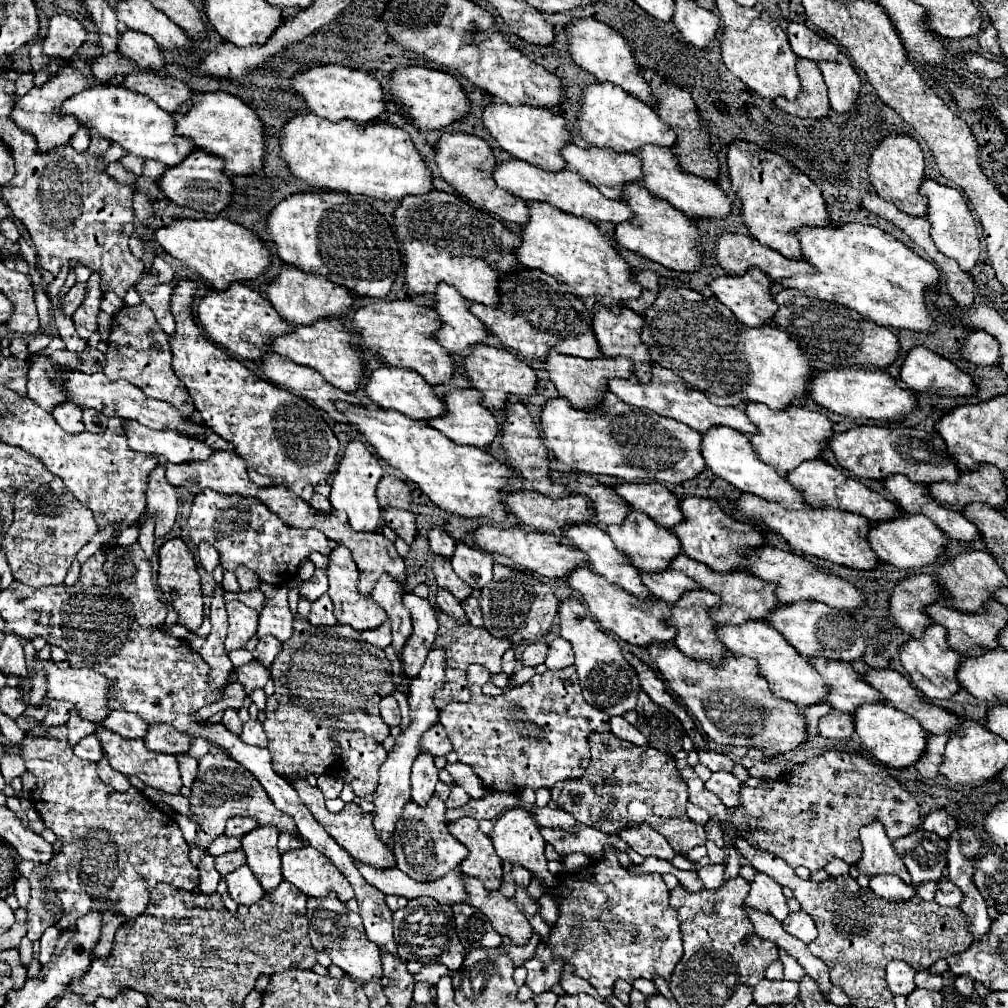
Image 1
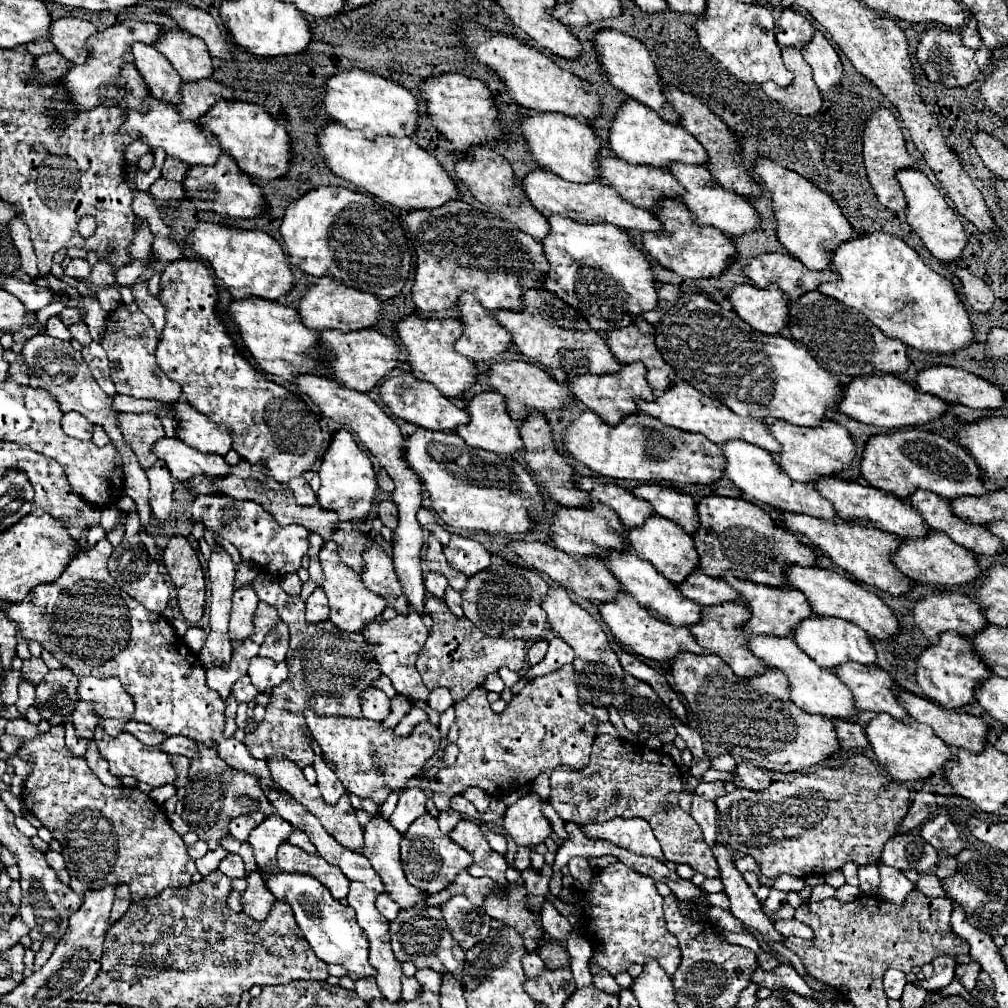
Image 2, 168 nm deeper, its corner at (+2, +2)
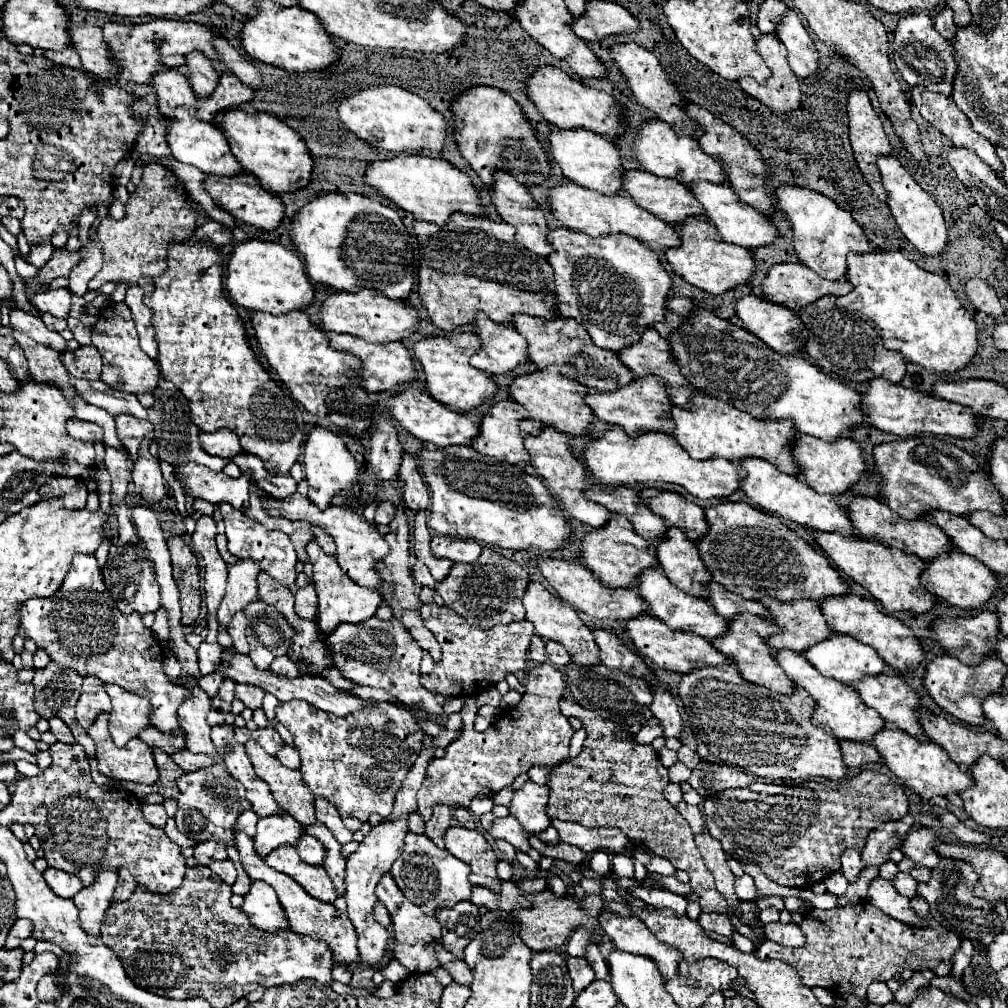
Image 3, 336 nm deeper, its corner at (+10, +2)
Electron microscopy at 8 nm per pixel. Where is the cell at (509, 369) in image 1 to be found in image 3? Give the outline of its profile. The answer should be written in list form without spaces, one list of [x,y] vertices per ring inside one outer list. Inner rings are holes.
[[[556,366],[512,378],[508,392],[510,392],[512,400],[516,400],[520,406],[524,406],[528,410],[528,418],[520,422],[522,424],[520,428],[526,434],[536,434],[536,430],[544,424],[554,426],[560,432],[584,434],[584,430],[588,428],[588,424],[594,418],[592,410],[584,402],[584,394],[588,394],[590,388],[576,380],[564,378]]]

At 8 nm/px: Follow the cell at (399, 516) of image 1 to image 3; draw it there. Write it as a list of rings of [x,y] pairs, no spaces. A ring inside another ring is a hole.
[[[380,502],[378,508],[376,508],[374,522],[376,522],[376,524],[390,524],[392,518],[394,518],[394,504],[390,504],[390,502]]]

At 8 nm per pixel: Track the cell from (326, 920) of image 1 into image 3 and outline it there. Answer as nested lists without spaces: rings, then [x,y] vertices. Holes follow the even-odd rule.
[[[236,832],[234,834],[234,844],[240,852],[240,860],[242,860],[242,866],[244,870],[248,872],[248,876],[252,880],[262,880],[266,884],[270,884],[276,894],[278,894],[278,900],[284,908],[284,914],[286,914],[286,920],[290,924],[290,930],[296,932],[296,934],[308,934],[312,938],[320,938],[324,942],[328,942],[330,946],[330,952],[334,956],[334,962],[338,966],[346,966],[346,968],[352,968],[358,964],[358,946],[356,946],[356,930],[352,926],[352,922],[348,922],[348,916],[340,910],[336,910],[332,904],[326,904],[326,902],[320,902],[316,898],[312,898],[296,880],[292,880],[288,874],[282,874],[282,872],[276,872],[272,870],[270,866],[264,864],[264,860],[254,852],[254,842],[252,838],[248,838],[244,832]]]

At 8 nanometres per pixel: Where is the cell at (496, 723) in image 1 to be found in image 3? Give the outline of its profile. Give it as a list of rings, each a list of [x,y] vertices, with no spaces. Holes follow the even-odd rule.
[[[540,664],[528,672],[526,692],[522,700],[502,712],[494,724],[478,732],[474,728],[476,718],[476,696],[464,698],[464,706],[458,712],[462,716],[462,728],[454,742],[448,744],[444,758],[434,758],[426,770],[426,778],[418,792],[418,812],[428,820],[432,816],[432,808],[436,804],[446,806],[470,806],[474,796],[492,796],[532,766],[558,766],[568,756],[568,744],[574,734],[568,718],[560,712],[560,698],[564,694],[566,680],[558,668],[552,664]]]

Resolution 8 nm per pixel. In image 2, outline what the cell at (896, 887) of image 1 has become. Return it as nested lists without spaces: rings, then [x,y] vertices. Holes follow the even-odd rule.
[[[864,864],[858,866],[858,880],[860,880],[860,894],[866,896],[876,896],[878,892],[878,884],[880,884],[880,874],[878,874],[878,866],[876,864]]]

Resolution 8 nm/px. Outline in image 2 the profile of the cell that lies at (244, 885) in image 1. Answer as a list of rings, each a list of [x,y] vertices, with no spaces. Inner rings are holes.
[[[252,872],[248,878],[248,888],[242,894],[242,904],[244,904],[244,912],[254,918],[254,920],[264,920],[268,918],[276,898],[274,894],[266,888],[266,882],[262,878],[260,872]]]

